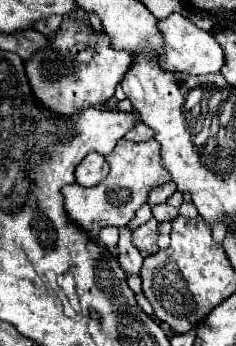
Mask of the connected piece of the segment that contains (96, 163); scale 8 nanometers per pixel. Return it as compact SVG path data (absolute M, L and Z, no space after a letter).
M90 152L78 166L76 166L76 182L82 184L82 186L94 186L98 182L102 182L106 176L108 176L108 162L102 154L96 154L96 152Z

